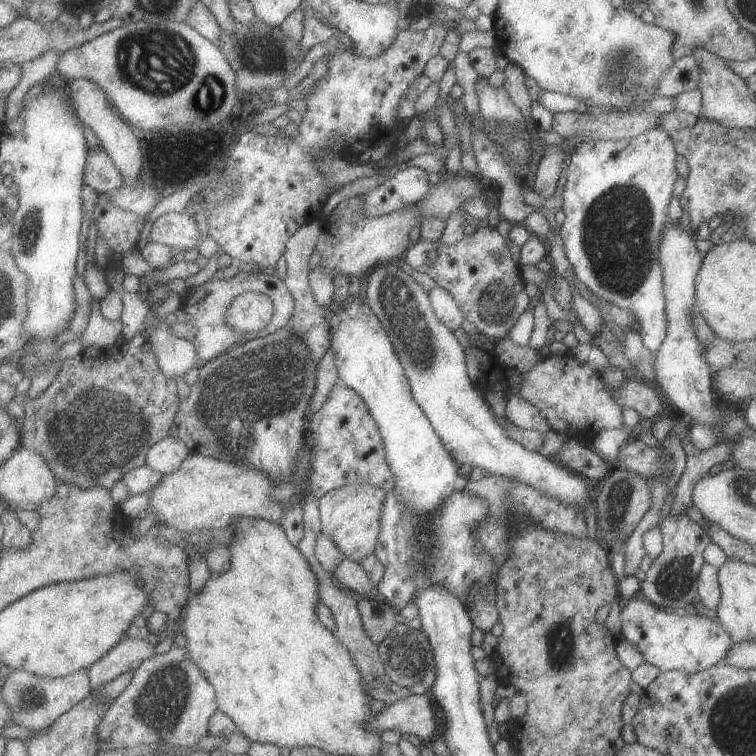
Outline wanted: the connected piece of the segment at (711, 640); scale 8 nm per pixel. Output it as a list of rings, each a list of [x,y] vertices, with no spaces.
[[[632,597],[623,604],[620,620],[622,621],[620,631],[623,637],[640,651],[646,663],[656,666],[662,673],[680,670],[696,674],[706,670],[724,662],[733,644],[730,633],[718,618],[711,620],[698,613],[679,616],[673,610],[666,611],[647,599]]]

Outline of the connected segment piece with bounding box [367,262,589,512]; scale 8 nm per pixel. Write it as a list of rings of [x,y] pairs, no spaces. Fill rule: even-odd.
[[[393,262],[378,266],[367,279],[368,300],[390,332],[398,356],[412,381],[413,393],[457,462],[483,468],[492,475],[519,480],[534,486],[542,494],[550,494],[550,498],[558,498],[558,502],[566,502],[566,506],[572,504],[586,512],[589,497],[587,480],[560,466],[553,458],[546,458],[514,440],[498,422],[485,393],[480,394],[476,390],[464,344],[438,316],[431,292]]]

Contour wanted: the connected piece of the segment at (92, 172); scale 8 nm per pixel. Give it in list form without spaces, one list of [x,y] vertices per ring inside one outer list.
[[[105,147],[95,151],[90,149],[90,160],[86,168],[86,184],[94,188],[100,195],[114,192],[126,186],[126,178],[120,172],[117,162]]]

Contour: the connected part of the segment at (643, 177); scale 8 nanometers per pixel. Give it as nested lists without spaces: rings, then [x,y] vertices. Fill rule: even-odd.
[[[654,128],[635,137],[620,140],[587,140],[574,148],[566,183],[561,196],[565,221],[560,226],[561,238],[568,261],[580,283],[586,285],[598,298],[635,313],[639,333],[644,344],[653,353],[657,351],[668,332],[666,298],[662,266],[660,266],[660,240],[669,223],[668,206],[678,179],[678,158],[674,140],[662,128]]]

